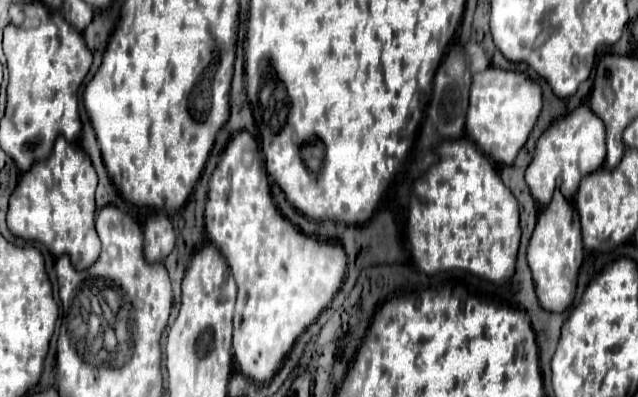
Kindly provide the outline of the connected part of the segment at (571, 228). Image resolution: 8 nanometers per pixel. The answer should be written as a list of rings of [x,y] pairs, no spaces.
[[[554,195],[554,203],[550,203],[550,207],[544,207],[542,213],[538,215],[538,223],[532,233],[526,257],[532,269],[538,303],[542,305],[542,309],[550,313],[562,313],[574,299],[578,269],[584,257],[578,213],[570,203],[566,203],[566,199],[562,199],[562,195]]]

